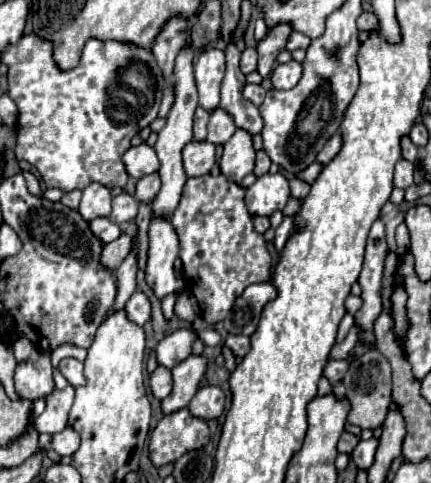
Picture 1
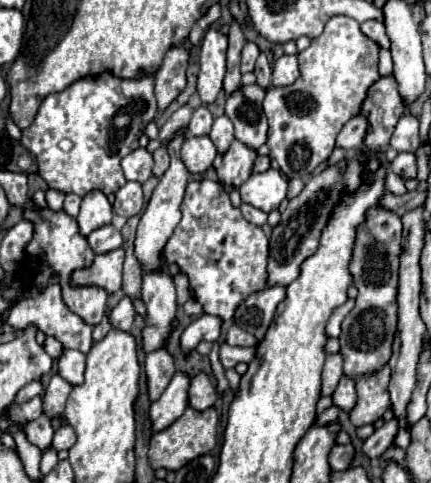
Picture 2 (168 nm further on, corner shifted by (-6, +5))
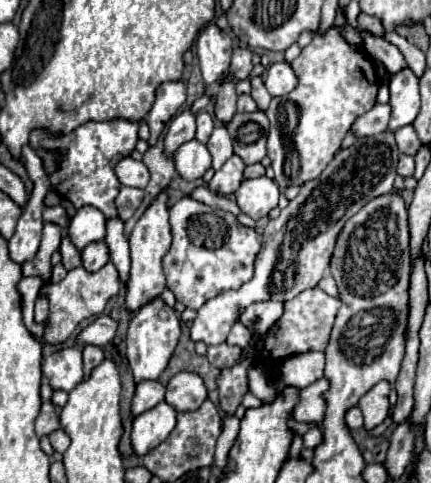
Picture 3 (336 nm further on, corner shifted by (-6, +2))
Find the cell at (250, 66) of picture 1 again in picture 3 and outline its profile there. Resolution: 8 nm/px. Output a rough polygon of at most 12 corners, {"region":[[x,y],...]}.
{"region":[[234,49],[230,73],[236,79],[250,77],[252,51]]}

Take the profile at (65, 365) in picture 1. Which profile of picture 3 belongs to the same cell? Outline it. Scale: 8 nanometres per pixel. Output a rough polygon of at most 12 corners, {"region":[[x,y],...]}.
{"region":[[82,349],[52,353],[42,373],[52,389],[70,393],[82,379]]}

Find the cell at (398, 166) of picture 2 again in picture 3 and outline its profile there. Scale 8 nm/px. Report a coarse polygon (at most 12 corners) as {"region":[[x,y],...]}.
{"region":[[402,155],[398,161],[398,175],[414,175],[414,157]]}

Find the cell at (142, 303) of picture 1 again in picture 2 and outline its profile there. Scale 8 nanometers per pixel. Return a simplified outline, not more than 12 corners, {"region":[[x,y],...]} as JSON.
{"region":[[132,298],[110,310],[112,328],[128,332],[134,322]]}

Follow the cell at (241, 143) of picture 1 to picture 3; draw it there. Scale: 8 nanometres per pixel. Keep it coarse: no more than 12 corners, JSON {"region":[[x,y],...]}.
{"region":[[232,155],[214,173],[210,189],[232,195],[244,181],[246,165]]}

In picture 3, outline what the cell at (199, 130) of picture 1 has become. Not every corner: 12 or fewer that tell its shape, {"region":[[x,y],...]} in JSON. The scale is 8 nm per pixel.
{"region":[[196,115],[196,139],[208,143],[213,129],[212,115]]}

